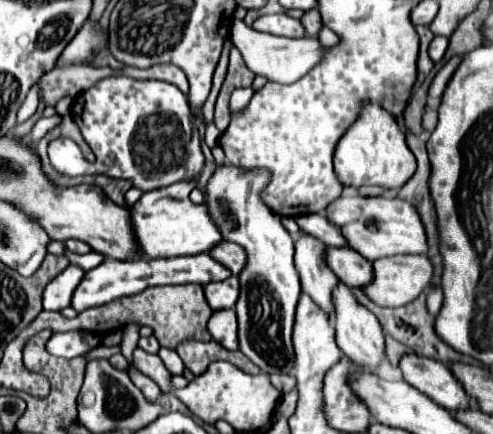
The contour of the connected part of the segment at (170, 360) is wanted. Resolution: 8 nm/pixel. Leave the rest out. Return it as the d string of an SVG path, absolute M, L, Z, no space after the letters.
M162 347L162 361L164 361L164 365L168 367L170 373L174 373L174 375L184 375L184 363L182 363L182 359L178 357L178 353L176 353L174 349Z

